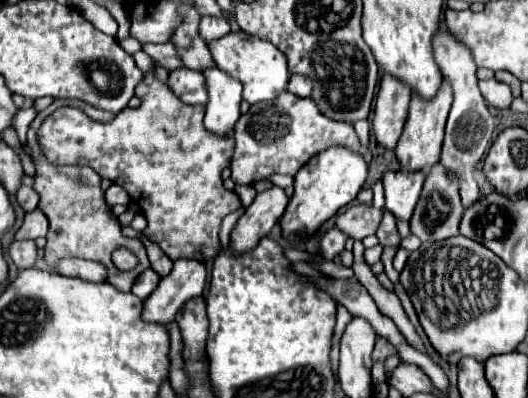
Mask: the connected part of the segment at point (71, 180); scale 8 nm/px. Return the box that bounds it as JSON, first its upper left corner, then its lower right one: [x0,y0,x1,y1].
[28,100,150,292]

